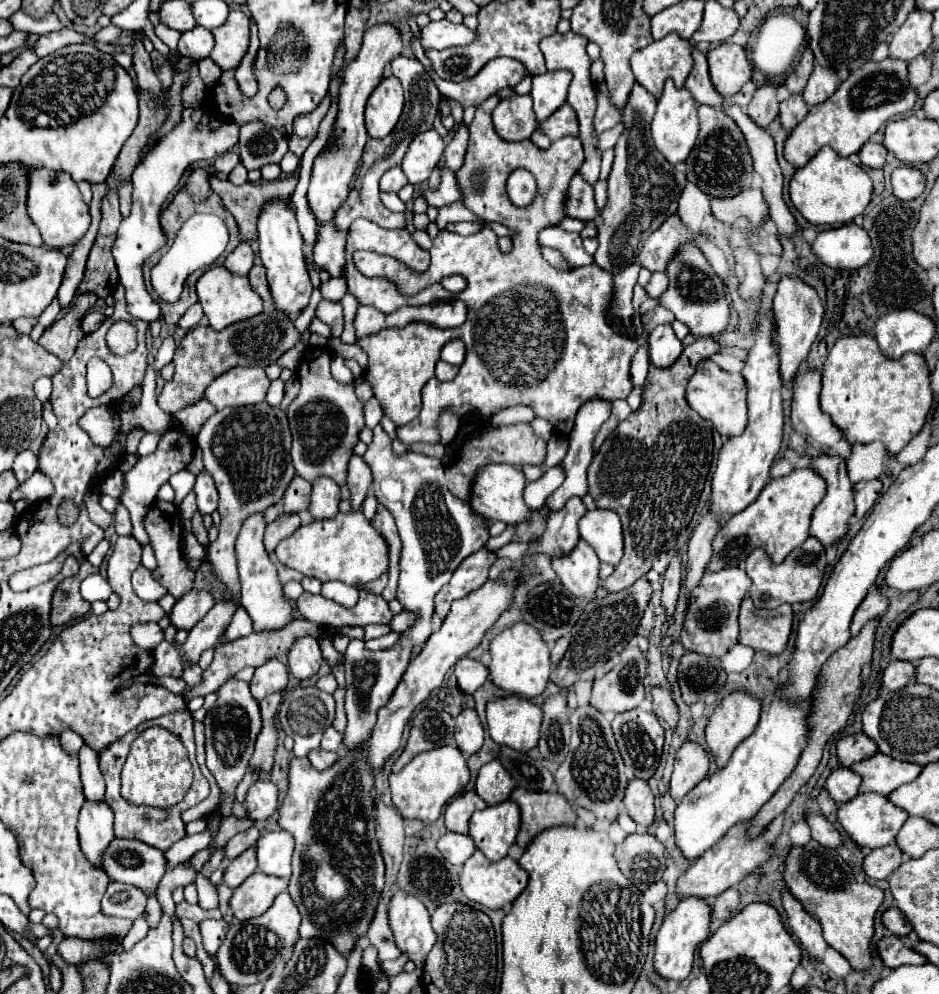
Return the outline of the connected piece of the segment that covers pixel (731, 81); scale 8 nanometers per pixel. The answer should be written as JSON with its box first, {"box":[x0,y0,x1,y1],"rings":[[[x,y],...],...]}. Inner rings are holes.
{"box":[708,44,754,96],"rings":[[[722,44],[708,52],[710,78],[714,88],[724,96],[734,96],[742,86],[752,80],[754,66],[748,60],[746,48],[738,44]]]}

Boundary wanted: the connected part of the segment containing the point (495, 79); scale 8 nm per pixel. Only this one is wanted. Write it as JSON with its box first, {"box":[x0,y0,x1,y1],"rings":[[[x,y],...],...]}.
{"box":[424,58,530,108],"rings":[[[494,58],[490,60],[474,78],[468,78],[466,82],[446,82],[430,67],[424,67],[431,78],[434,78],[438,90],[442,94],[448,94],[450,98],[458,100],[464,108],[466,106],[478,106],[482,104],[488,96],[492,96],[500,88],[512,88],[516,86],[524,76],[530,72],[522,62],[512,60],[512,58]]]}

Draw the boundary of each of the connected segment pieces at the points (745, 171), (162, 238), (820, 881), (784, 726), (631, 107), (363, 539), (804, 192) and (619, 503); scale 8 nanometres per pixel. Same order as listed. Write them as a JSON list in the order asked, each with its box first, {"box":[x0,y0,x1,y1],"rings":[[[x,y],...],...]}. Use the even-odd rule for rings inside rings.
[{"box":[686,106,754,198],"rings":[[[700,106],[698,118],[700,134],[686,160],[688,182],[694,182],[704,194],[712,198],[728,198],[730,194],[738,194],[738,190],[748,190],[754,182],[752,156],[738,126],[726,114],[722,114],[722,110],[710,106]]]},{"box":[114,108,240,322],"rings":[[[186,108],[182,112],[180,124],[162,140],[158,140],[158,144],[154,144],[152,150],[148,150],[144,162],[140,162],[132,172],[132,184],[134,184],[132,210],[130,210],[130,216],[124,218],[124,222],[118,228],[116,242],[114,242],[114,260],[120,272],[120,284],[126,288],[128,312],[132,314],[132,318],[140,318],[144,322],[154,322],[160,318],[160,304],[146,290],[146,284],[142,278],[142,264],[146,258],[150,258],[156,250],[160,250],[166,244],[166,234],[160,224],[160,214],[166,198],[176,188],[184,170],[192,162],[196,162],[198,158],[202,160],[216,158],[224,152],[230,152],[238,144],[238,130],[240,130],[238,124],[226,122],[222,128],[212,132],[210,126],[198,128],[200,116],[202,116],[202,108]]]},{"box":[784,840,884,970],"rings":[[[814,840],[802,848],[792,848],[788,852],[784,882],[788,890],[804,904],[804,908],[820,920],[828,946],[838,950],[854,970],[870,970],[874,916],[884,902],[884,892],[876,886],[870,886],[868,882],[858,882],[854,878],[852,866],[846,864],[836,850],[820,846]]]},{"box":[674,684,810,860],"rings":[[[774,684],[770,698],[762,704],[756,730],[734,750],[730,762],[716,774],[704,778],[678,802],[674,812],[676,846],[688,860],[700,858],[726,834],[730,826],[754,818],[770,800],[774,790],[782,786],[786,774],[794,770],[802,746],[806,746],[806,710],[810,710],[810,696],[796,700],[788,698],[784,696],[784,684]]]},{"box":[594,84,686,274],"rings":[[[634,84],[626,106],[622,108],[622,124],[624,132],[620,134],[614,150],[614,166],[608,178],[608,204],[600,212],[602,226],[598,228],[598,250],[594,254],[594,262],[618,274],[632,262],[636,262],[646,238],[668,218],[676,212],[678,198],[686,184],[686,178],[674,176],[672,164],[662,158],[656,150],[652,136],[650,136],[650,120],[656,110],[656,98],[644,90],[642,86]]]},{"box":[276,512,388,586],"rings":[[[340,512],[336,518],[312,520],[310,524],[300,526],[276,546],[276,556],[284,566],[298,570],[304,576],[318,578],[320,582],[340,580],[350,586],[368,584],[388,570],[386,542],[362,512]]]},{"box":[790,146,872,224],"rings":[[[824,146],[804,168],[798,168],[790,180],[790,198],[796,210],[812,224],[846,224],[862,214],[872,196],[872,180],[864,168],[838,156]]]},{"box":[590,338,720,592],"rings":[[[698,338],[694,344],[686,346],[682,356],[668,368],[650,368],[648,380],[644,384],[642,404],[638,410],[630,414],[616,430],[606,438],[606,442],[596,452],[590,464],[590,496],[594,498],[596,506],[602,510],[614,510],[624,528],[624,556],[620,564],[614,568],[614,574],[600,584],[610,592],[626,590],[638,578],[642,578],[654,564],[654,560],[676,548],[678,536],[688,528],[698,498],[702,494],[710,464],[712,464],[712,426],[700,414],[696,414],[686,402],[686,386],[698,368],[698,362],[712,358],[720,352],[720,344],[714,338]]]}]

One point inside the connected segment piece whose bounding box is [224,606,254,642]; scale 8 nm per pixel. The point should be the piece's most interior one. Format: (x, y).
(240, 626)

